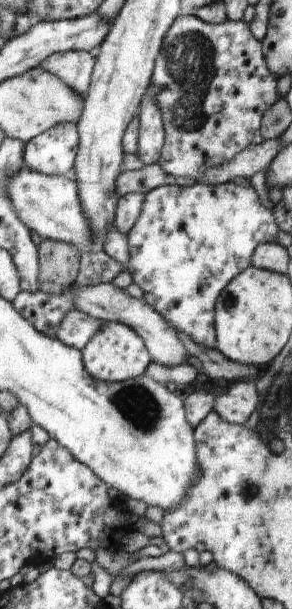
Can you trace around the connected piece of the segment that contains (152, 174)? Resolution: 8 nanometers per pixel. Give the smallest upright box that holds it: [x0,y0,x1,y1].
[116,164,168,198]

